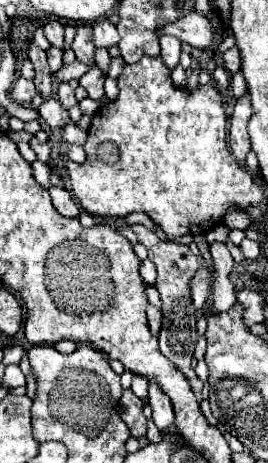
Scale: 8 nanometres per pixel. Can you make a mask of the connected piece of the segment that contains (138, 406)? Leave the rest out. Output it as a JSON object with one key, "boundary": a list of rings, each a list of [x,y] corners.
{"boundary":[[[125,388],[121,398],[121,420],[129,426],[131,436],[141,438],[147,432],[147,418],[143,414],[143,400],[133,394],[131,388]]]}

